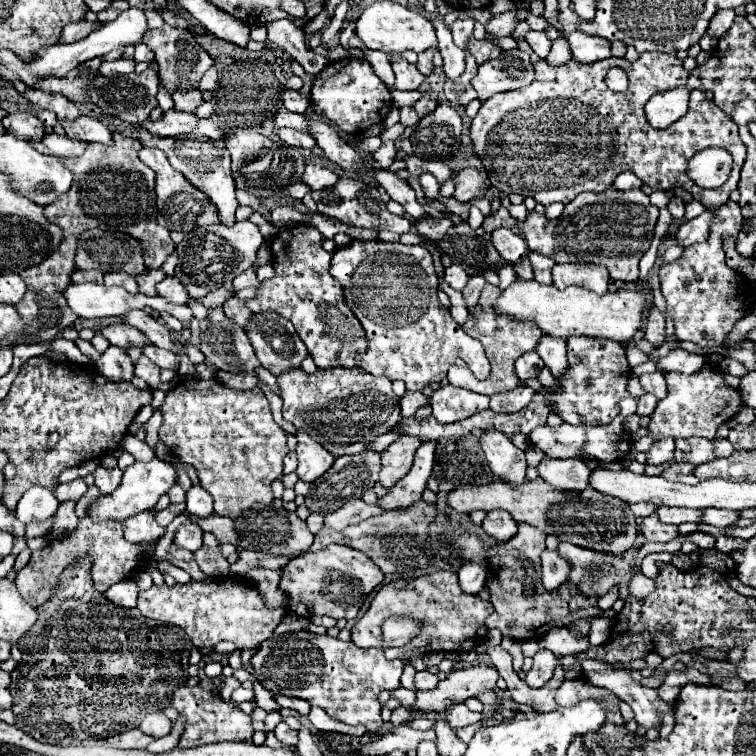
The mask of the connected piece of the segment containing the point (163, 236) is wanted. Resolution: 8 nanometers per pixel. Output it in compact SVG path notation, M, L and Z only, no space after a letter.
M118 132L114 134L112 146L88 144L82 156L64 160L64 164L74 172L72 188L70 192L60 196L60 200L44 208L44 214L60 224L64 232L64 240L60 248L52 256L48 256L44 262L20 272L28 288L40 290L48 284L54 284L56 288L66 290L72 284L72 272L76 270L74 266L76 240L88 226L108 224L108 230L128 232L130 236L134 232L134 236L142 242L146 250L144 254L146 268L152 268L152 270L162 268L166 258L174 254L176 246L170 238L170 232L156 222L158 210L156 210L156 194L154 194L154 172L138 160L140 148L142 144L138 140Z

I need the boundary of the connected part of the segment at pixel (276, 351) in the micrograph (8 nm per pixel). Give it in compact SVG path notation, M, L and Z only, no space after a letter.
M276 312L252 314L246 334L260 364L274 376L288 372L288 368L300 368L300 362L308 356L296 328L290 320L280 318Z

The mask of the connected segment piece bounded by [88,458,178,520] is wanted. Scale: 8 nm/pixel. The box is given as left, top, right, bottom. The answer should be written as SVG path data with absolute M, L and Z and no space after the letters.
M154 458L150 462L134 462L132 466L128 466L124 470L122 476L122 484L116 488L116 492L98 498L96 502L92 502L88 506L88 512L92 516L92 520L106 520L106 518L114 518L114 520L128 520L134 514L140 514L144 510L152 510L154 504L168 494L168 490L176 484L176 468L160 458Z

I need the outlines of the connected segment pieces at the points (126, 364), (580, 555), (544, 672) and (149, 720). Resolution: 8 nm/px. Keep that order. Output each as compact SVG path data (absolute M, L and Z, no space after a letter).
M110 346L100 360L94 362L96 370L106 376L112 382L120 382L120 380L130 380L134 376L134 364L128 356L126 350Z
M560 542L560 548L558 548L560 556L564 560L568 560L568 564L572 566L572 572L570 572L570 582L576 584L576 588L580 588L580 592L584 596L604 596L612 586L628 586L632 582L632 578L638 574L638 568L636 564L626 556L626 554L620 554L620 556L614 556L614 554L606 554L606 552L596 552L596 550L590 550L590 548L580 548L580 546L574 546L570 542Z
M538 650L534 654L534 664L532 668L526 672L526 684L532 686L532 688L542 688L550 678L552 678L552 672L554 672L554 666L556 666L556 656L554 652L550 650Z
M154 712L154 714L146 714L138 728L144 734L150 734L154 738L162 738L162 736L166 736L172 730L172 722L162 712Z

